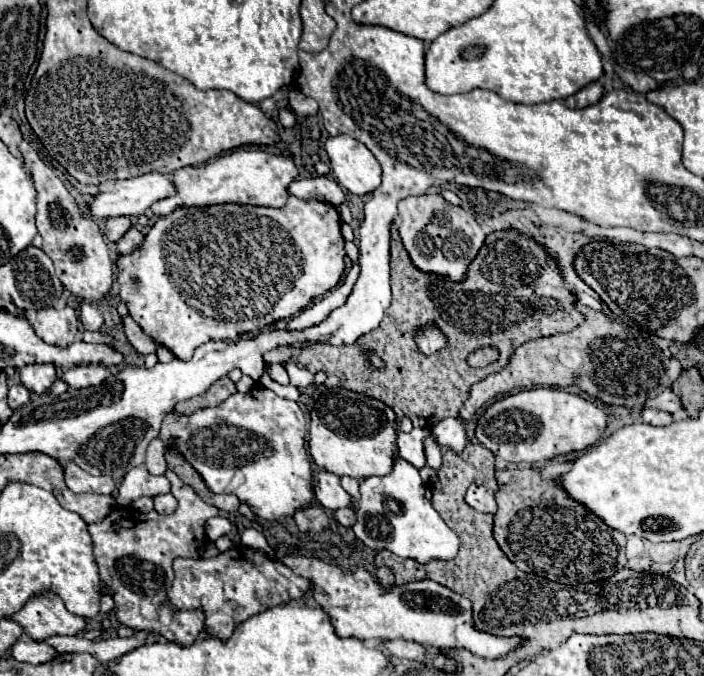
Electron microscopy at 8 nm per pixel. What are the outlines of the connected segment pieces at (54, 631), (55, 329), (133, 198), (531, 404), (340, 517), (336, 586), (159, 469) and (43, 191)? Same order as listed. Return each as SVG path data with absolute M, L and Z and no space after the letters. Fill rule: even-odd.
M50 591L32 595L32 599L8 619L20 623L24 633L34 641L44 641L54 635L78 635L86 627L84 617L70 613L62 599Z
M72 307L40 309L32 327L42 341L56 347L68 347L78 339L78 317Z
M146 173L140 177L116 181L116 189L108 193L100 193L94 197L90 211L94 217L138 217L142 215L154 201L172 197L176 187L170 175L164 173Z
M536 387L496 401L478 419L476 439L508 463L544 463L558 455L584 451L598 443L608 427L606 413L594 403L564 389Z
M346 507L346 509L336 509L334 511L334 519L344 525L344 527L352 527L356 523L356 513L352 507Z
M286 555L280 561L296 575L312 581L314 599L330 615L340 637L358 637L362 641L378 643L386 639L406 639L438 649L466 649L484 659L502 659L524 645L524 639L516 635L496 637L486 631L478 631L472 621L472 603L436 581L424 579L386 589L366 569L344 573L336 565L304 555Z
M154 439L150 445L148 445L148 451L146 451L146 469L152 473L152 475L164 475L166 471L166 459L164 459L164 441L162 439Z
M28 141L20 143L20 153L24 157L26 167L30 169L34 177L34 185L38 191L38 215L36 215L36 227L38 233L44 239L42 251L54 261L56 275L62 281L62 285L76 295L82 301L102 301L110 295L110 287L114 281L112 273L112 261L108 255L108 247L100 235L100 227L94 219L86 219L74 197L68 193L64 183L56 177L52 169L44 165L44 161L38 157L38 153L32 149Z

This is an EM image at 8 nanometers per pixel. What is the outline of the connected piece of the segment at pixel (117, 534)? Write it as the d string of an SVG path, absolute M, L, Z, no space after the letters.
M168 469L165 476L170 481L171 492L178 499L178 509L172 515L160 515L156 511L146 515L134 509L128 511L118 507L104 521L88 525L88 531L94 541L94 557L100 567L100 579L114 589L114 611L118 621L134 631L152 631L170 643L188 647L188 643L194 643L204 629L204 615L202 611L172 609L166 597L166 589L174 579L172 561L176 555L198 557L200 547L206 543L204 523L206 519L218 515L218 509L200 499L174 471Z

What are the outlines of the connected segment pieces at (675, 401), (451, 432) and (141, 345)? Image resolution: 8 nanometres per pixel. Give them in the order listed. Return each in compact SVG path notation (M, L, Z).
M664 389L660 395L656 395L654 399L648 399L646 401L648 407L652 409L660 409L660 411L668 411L672 415L680 415L684 409L682 409L682 403L680 403L680 397L676 393L672 393L670 389Z
M446 417L432 427L432 433L442 447L450 447L460 453L466 447L466 423L460 417Z
M126 315L126 317L122 319L122 325L124 325L124 333L126 333L130 345L132 345L140 355L156 353L158 343L156 343L148 333L144 333L144 331L134 323L134 319L132 319L130 315Z

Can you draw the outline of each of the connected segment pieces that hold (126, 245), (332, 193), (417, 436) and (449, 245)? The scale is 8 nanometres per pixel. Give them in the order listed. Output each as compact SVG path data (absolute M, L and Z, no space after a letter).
M132 227L132 229L116 243L116 251L118 251L118 255L128 255L128 253L132 253L134 249L138 249L138 247L142 245L142 241L144 241L144 235L142 235L136 227Z
M330 177L296 179L288 191L290 191L290 195L296 195L298 199L304 199L304 201L320 199L330 205L340 205L344 201L344 193L342 193L340 185Z
M414 428L410 433L398 431L398 455L412 463L416 469L426 465L424 459L424 439L430 434L429 429Z
M440 193L408 197L398 203L398 231L414 265L426 273L438 273L452 281L462 281L468 265L484 245L486 233L474 215L450 205Z

